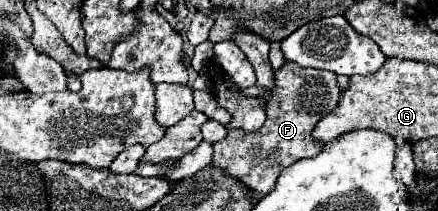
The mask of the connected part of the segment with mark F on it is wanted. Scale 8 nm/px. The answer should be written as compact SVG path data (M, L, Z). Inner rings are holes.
M284 62L276 72L276 90L266 104L266 122L258 132L230 128L226 138L214 144L214 164L224 168L228 174L238 176L248 188L258 194L268 194L276 184L276 178L284 168L302 158L316 156L324 144L312 138L312 130L320 118L330 114L338 106L340 88L336 74L330 70L302 68L296 62Z

